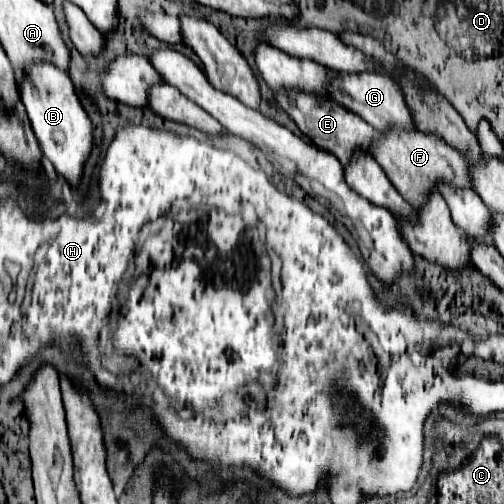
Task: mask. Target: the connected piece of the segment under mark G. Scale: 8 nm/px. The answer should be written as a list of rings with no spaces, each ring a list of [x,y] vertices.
[[[338,73],[334,79],[334,85],[332,85],[332,93],[340,105],[344,105],[348,111],[360,115],[366,123],[370,123],[378,131],[382,131],[382,127],[390,127],[390,123],[398,123],[398,127],[402,127],[402,123],[414,123],[414,119],[410,115],[410,107],[406,105],[400,85],[396,85],[386,75],[378,75],[378,73],[344,75],[344,73]]]

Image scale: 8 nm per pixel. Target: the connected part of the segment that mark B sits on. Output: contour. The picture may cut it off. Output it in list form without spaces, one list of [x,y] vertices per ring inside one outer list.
[[[42,63],[42,65],[36,65],[32,73],[22,79],[20,97],[44,157],[54,165],[56,173],[64,177],[70,187],[78,187],[84,173],[84,163],[92,151],[94,129],[92,129],[92,121],[88,113],[84,111],[74,91],[72,81],[68,79],[68,75],[62,75],[58,67],[52,67],[50,63]]]

